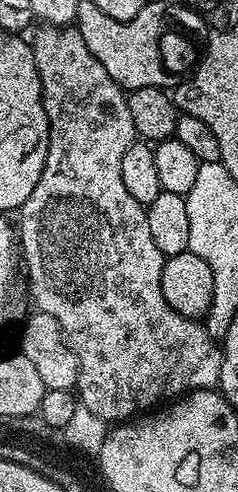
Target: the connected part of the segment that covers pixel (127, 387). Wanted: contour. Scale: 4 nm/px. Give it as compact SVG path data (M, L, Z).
M38 28L33 31L32 49L36 68L42 85L42 103L44 112L48 116L50 125L50 143L48 144L48 156L44 168L40 172L40 180L36 188L32 188L32 196L24 200L22 209L16 218L16 238L20 243L20 254L24 259L24 270L30 277L30 294L34 297L35 307L38 310L48 312L48 316L56 316L56 320L62 329L62 335L66 342L76 352L78 361L78 385L76 397L81 405L88 408L88 412L96 412L96 416L104 419L108 424L123 422L150 412L155 409L157 402L169 403L179 396L189 394L191 390L212 390L217 387L220 380L220 364L222 363L221 349L216 345L216 340L207 332L205 325L199 319L186 318L168 300L164 300L162 291L162 269L166 258L156 248L152 240L152 232L148 232L148 220L146 219L146 207L132 200L128 188L124 188L124 180L120 176L120 160L124 160L124 152L136 141L134 125L132 124L132 112L126 103L128 94L121 86L104 72L104 64L88 52L88 44L79 36L74 28Z

